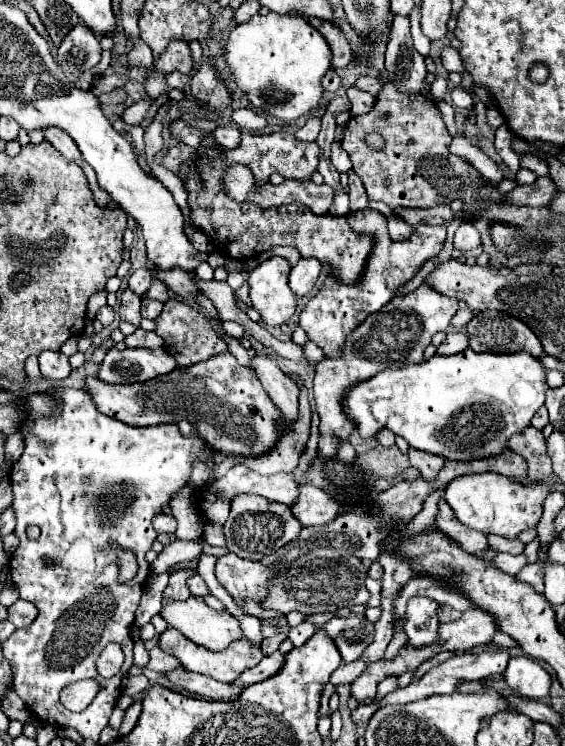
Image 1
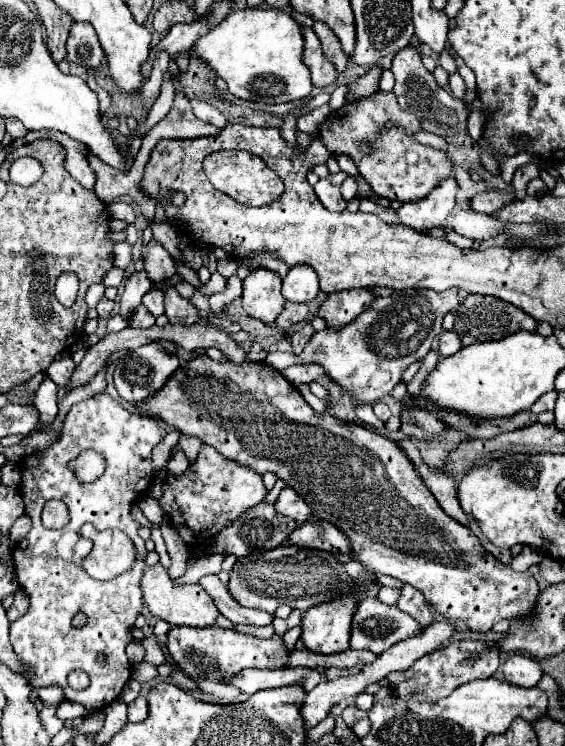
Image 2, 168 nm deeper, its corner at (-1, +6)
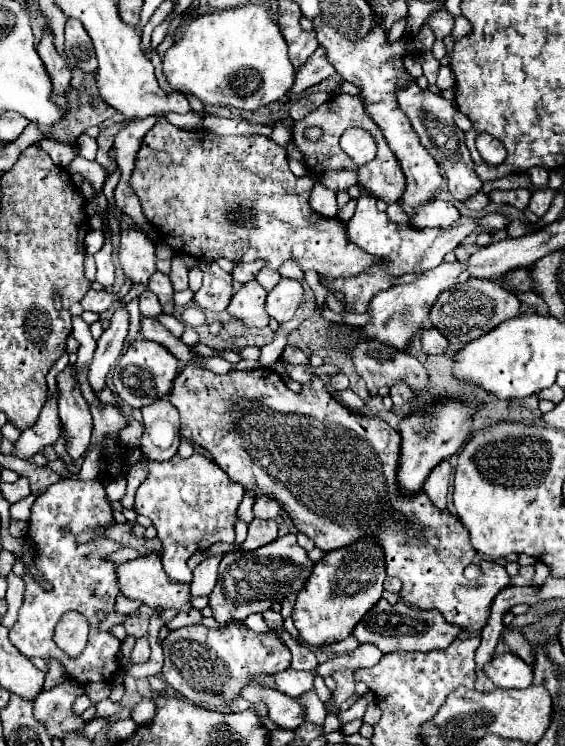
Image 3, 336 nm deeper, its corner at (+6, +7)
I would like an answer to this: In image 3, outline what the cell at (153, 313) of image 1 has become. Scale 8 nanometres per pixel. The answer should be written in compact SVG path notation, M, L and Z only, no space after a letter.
M145 290L139 296L139 308L141 308L141 314L147 316L147 318L157 318L161 314L161 304L159 304L157 296L149 290Z

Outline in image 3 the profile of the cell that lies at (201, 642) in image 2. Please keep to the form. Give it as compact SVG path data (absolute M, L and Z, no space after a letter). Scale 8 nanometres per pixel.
M197 624L197 626L179 628L179 630L169 632L169 636L163 640L161 646L163 646L163 654L165 654L165 666L161 672L163 678L179 694L183 694L189 702L203 706L203 708L209 708L209 710L217 710L217 712L223 712L223 708L227 708L227 702L237 700L241 690L245 686L253 684L255 676L283 672L291 664L291 652L283 644L283 640L279 638L279 634L275 630L259 634L259 632L249 630L243 624L227 624L221 628L205 628L205 626Z

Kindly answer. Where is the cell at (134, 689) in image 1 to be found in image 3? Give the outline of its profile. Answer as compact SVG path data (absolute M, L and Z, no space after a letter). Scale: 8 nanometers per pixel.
M247 686L241 696L249 702L263 702L269 712L269 720L283 730L295 730L303 722L303 708L295 698L271 688Z

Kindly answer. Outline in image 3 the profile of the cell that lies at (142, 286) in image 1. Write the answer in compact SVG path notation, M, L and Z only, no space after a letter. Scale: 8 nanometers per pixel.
M121 308L113 314L111 326L97 340L95 356L93 356L93 362L87 372L87 380L89 380L89 386L93 388L93 392L101 392L105 388L105 378L123 350L127 330L129 330L129 312Z

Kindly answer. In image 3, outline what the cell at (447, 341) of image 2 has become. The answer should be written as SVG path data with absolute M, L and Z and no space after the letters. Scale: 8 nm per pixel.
M429 328L429 330L423 330L421 334L421 344L423 344L423 352L425 354L443 354L445 348L449 346L447 338L435 330L435 328Z

